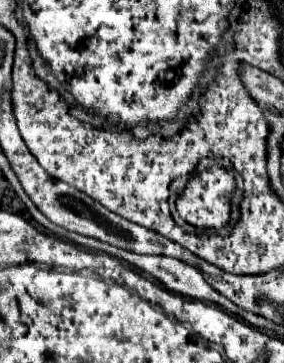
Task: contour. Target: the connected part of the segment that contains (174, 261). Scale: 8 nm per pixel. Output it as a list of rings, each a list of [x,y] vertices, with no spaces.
[[[46,216],[42,218],[42,226],[44,226],[44,228],[48,228],[52,234],[62,236],[62,238],[66,238],[66,240],[74,242],[74,244],[80,244],[80,246],[84,246],[84,248],[98,250],[98,252],[108,252],[110,256],[116,256],[116,258],[120,258],[120,260],[126,260],[128,264],[136,266],[138,270],[142,270],[142,272],[146,272],[146,274],[154,276],[158,282],[162,282],[162,284],[164,284],[170,292],[174,292],[174,294],[182,294],[182,296],[188,296],[188,298],[194,298],[194,300],[202,300],[202,302],[218,304],[218,306],[226,308],[228,312],[232,312],[232,314],[236,314],[236,316],[244,318],[246,322],[248,322],[248,320],[266,320],[266,318],[262,318],[262,316],[256,316],[256,314],[252,314],[252,312],[242,310],[240,306],[236,306],[234,302],[230,302],[228,298],[224,298],[220,292],[216,292],[216,290],[214,290],[214,288],[212,288],[212,286],[204,280],[204,276],[202,276],[202,272],[200,272],[200,270],[196,270],[194,266],[190,266],[190,264],[186,264],[186,262],[182,262],[182,260],[178,260],[178,258],[170,258],[170,256],[142,256],[142,254],[136,254],[136,252],[120,250],[120,248],[110,246],[110,244],[106,244],[106,242],[100,242],[100,240],[94,240],[94,238],[88,238],[88,236],[80,236],[80,234],[76,234],[76,232],[68,232],[68,230],[64,230],[64,228],[60,228],[60,226],[56,226],[56,224],[52,224]]]

